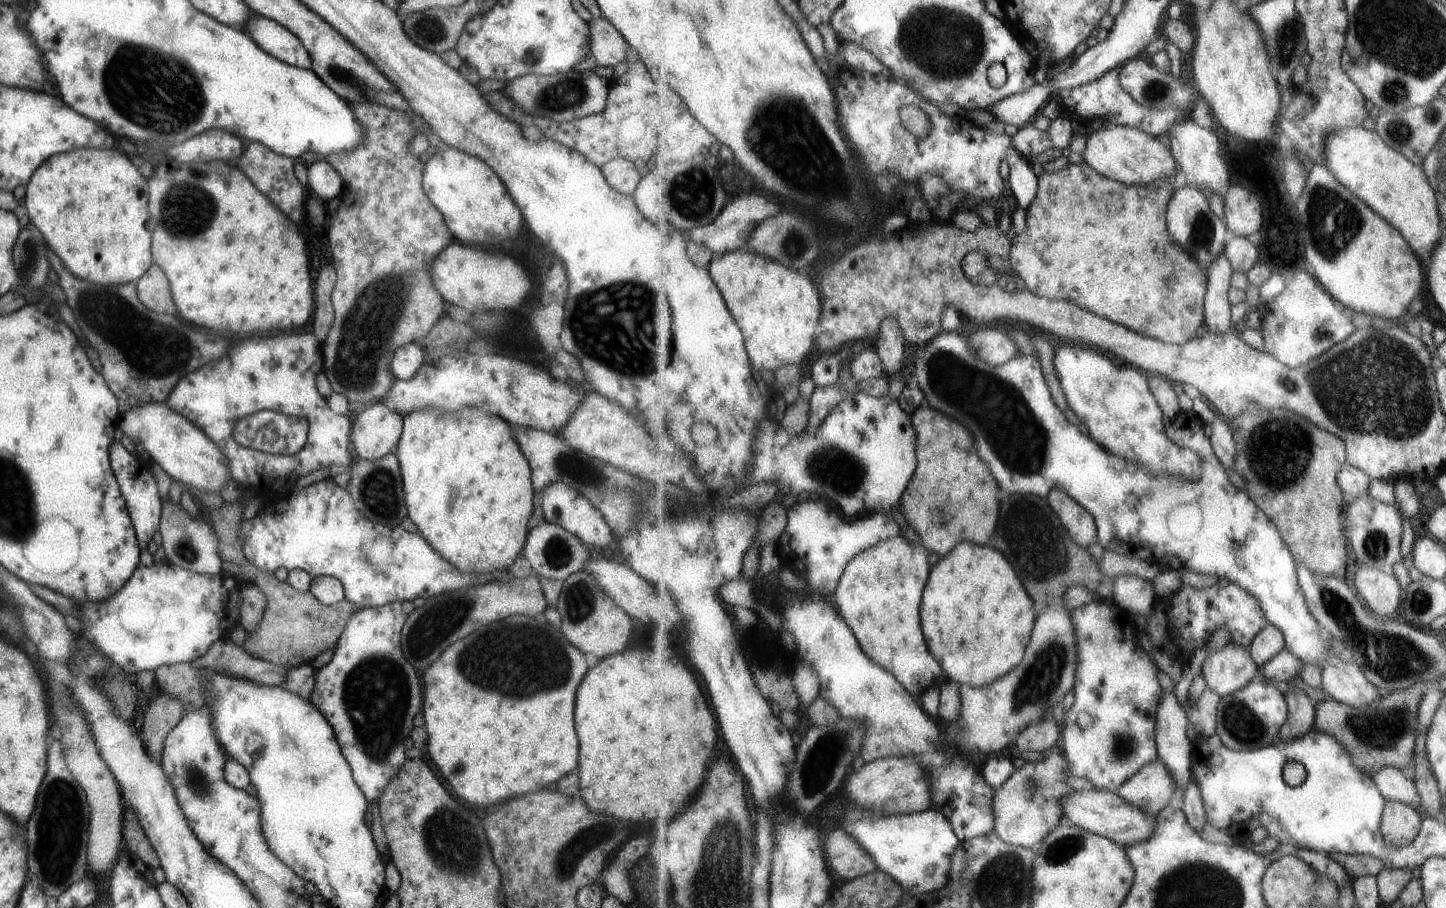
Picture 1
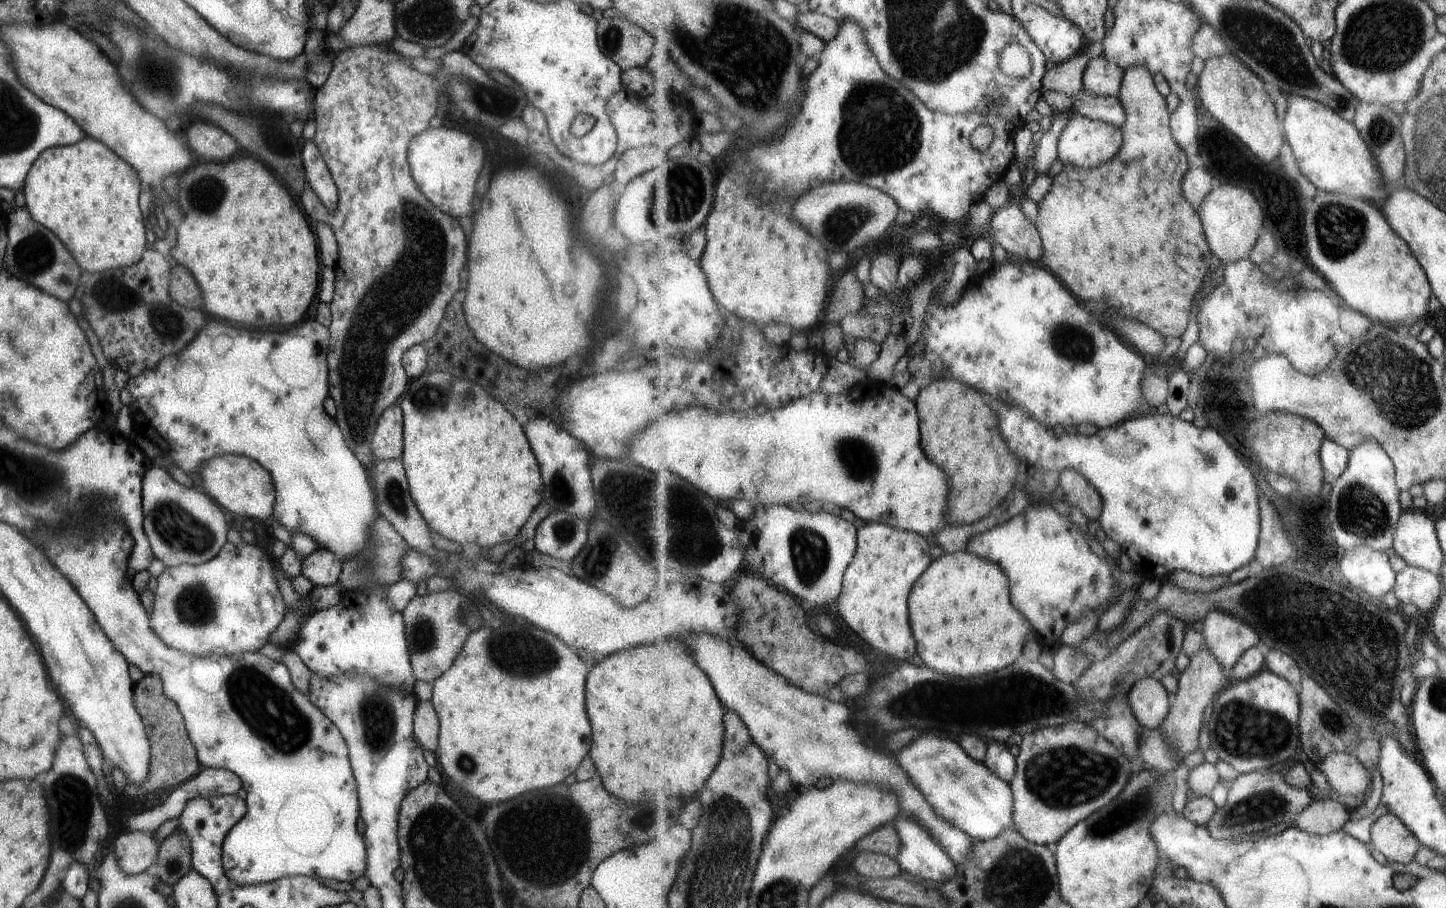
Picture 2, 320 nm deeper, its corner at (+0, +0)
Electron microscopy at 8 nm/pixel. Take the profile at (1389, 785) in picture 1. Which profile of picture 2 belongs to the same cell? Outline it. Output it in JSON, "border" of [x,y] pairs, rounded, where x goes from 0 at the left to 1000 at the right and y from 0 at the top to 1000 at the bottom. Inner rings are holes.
{"border":[[[931,828],[920,829],[911,840],[907,838],[907,841],[916,855],[920,868],[927,874],[941,877],[948,867],[946,846],[938,833]]]}

